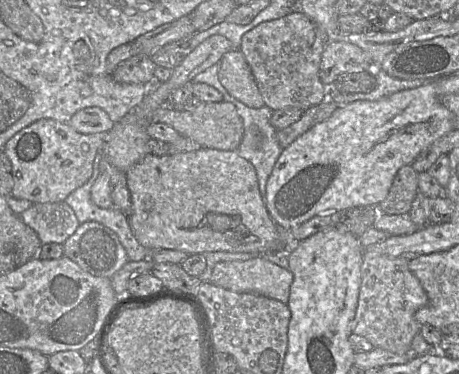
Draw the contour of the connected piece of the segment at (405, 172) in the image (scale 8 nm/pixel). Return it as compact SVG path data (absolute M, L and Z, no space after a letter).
M404 165L397 172L390 191L379 205L379 214L409 213L419 191L419 173L412 165Z

